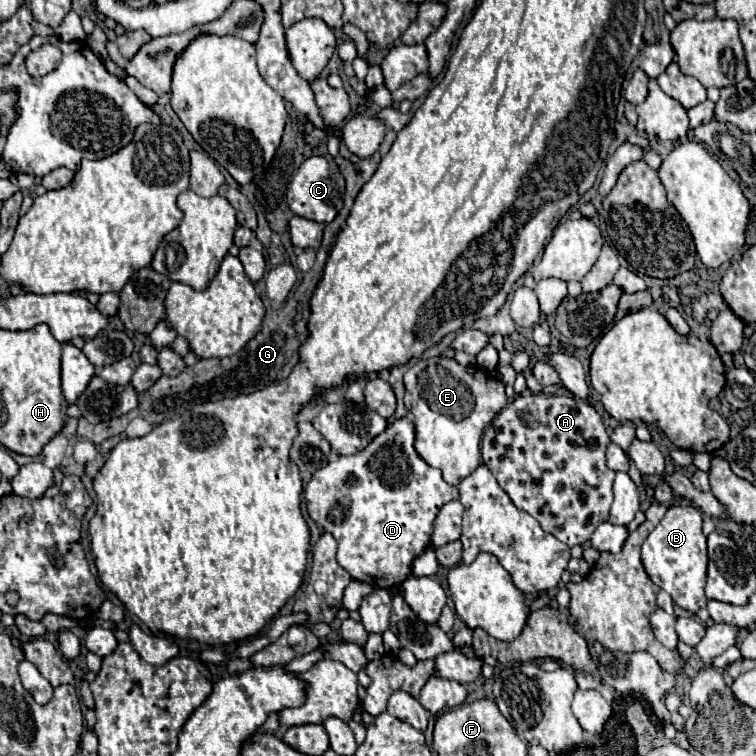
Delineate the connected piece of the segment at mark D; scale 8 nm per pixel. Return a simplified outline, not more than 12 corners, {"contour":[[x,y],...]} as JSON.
{"contour":[[390,422],[304,488],[338,564],[392,588],[458,500]]}

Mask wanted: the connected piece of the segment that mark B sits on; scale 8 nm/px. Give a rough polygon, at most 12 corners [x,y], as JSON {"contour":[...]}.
{"contour":[[670,506],[641,547],[674,604],[706,606],[706,536],[694,506]]}

